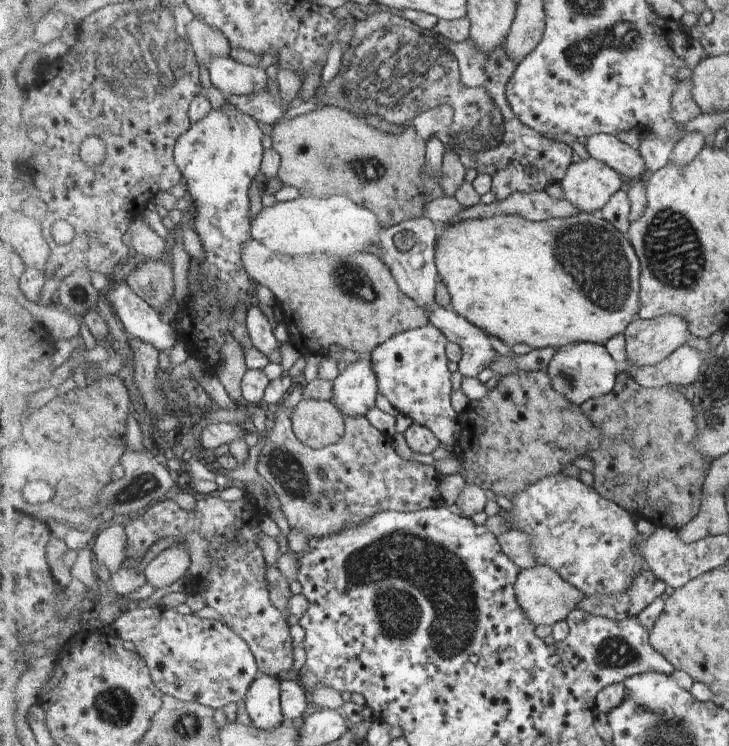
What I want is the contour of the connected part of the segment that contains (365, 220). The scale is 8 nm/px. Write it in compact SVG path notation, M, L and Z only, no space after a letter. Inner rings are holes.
M300 195L296 199L285 202L276 202L271 207L263 207L252 221L252 236L267 248L283 255L310 255L313 253L335 254L335 256L353 256L361 254L365 248L379 242L379 229L383 226L375 216L375 212L355 204L347 197L332 196L328 198Z

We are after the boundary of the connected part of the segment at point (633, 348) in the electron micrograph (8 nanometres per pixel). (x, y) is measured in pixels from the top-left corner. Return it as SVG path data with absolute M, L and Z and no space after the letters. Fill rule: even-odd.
M677 314L653 319L637 317L626 331L627 363L631 367L659 364L693 337L689 322Z

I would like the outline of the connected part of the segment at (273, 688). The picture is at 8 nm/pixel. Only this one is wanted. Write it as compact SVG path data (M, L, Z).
M260 674L251 684L244 702L256 729L275 730L286 723L280 682L278 677Z

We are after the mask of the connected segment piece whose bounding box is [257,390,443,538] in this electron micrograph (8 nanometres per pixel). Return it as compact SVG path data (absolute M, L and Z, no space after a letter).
M292 390L274 412L275 422L267 432L265 444L257 463L257 471L268 487L271 487L282 505L290 528L309 532L312 537L327 536L341 532L351 524L370 519L377 512L413 512L435 507L443 503L439 483L441 475L437 468L418 461L405 460L395 450L395 440L381 432L366 416L346 416L345 436L339 442L322 449L311 448L294 433L291 415L298 407L300 396Z

